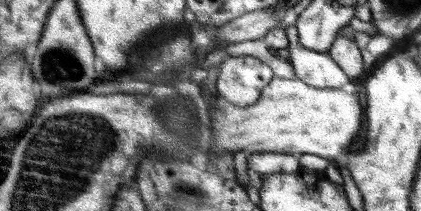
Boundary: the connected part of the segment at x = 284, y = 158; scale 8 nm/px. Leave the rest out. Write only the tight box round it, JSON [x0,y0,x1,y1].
[247,152,300,178]

